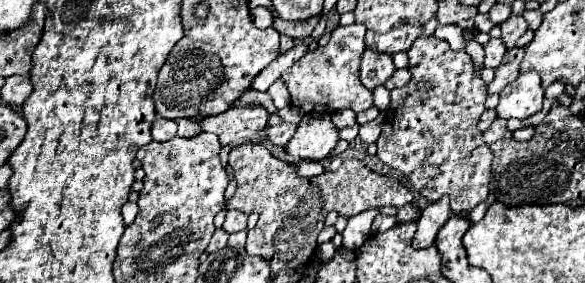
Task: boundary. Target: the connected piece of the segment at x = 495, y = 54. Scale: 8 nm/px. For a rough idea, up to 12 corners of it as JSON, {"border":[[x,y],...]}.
{"border":[[502,39],[484,45],[486,67],[496,69],[502,63],[506,45]]}

